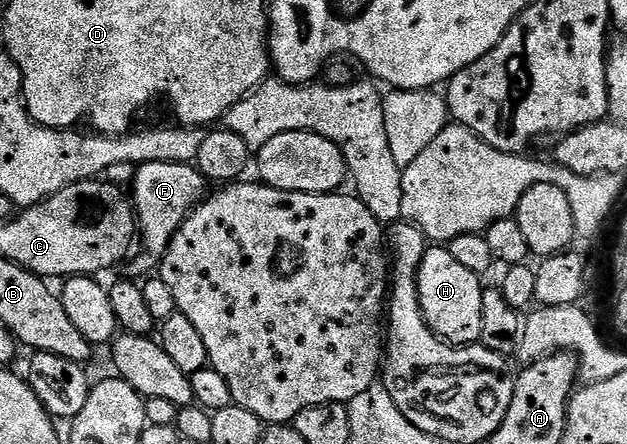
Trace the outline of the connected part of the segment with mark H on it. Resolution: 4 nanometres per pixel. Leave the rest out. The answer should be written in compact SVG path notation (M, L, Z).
M445 246L429 248L418 267L418 296L422 312L430 330L442 340L456 347L469 347L482 338L484 329L483 280L472 269L464 269Z

